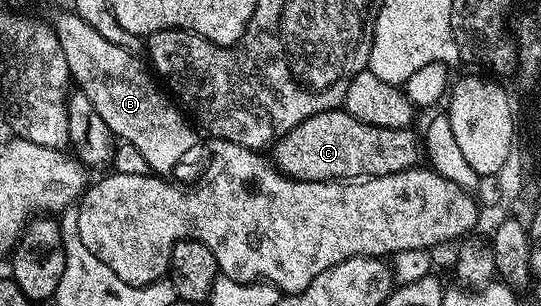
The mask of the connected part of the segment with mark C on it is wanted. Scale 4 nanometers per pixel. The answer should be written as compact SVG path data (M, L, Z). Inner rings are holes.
M346 109L322 110L306 118L297 128L274 143L273 165L298 182L334 182L380 178L405 172L421 158L421 142L414 129L377 128L348 114Z

